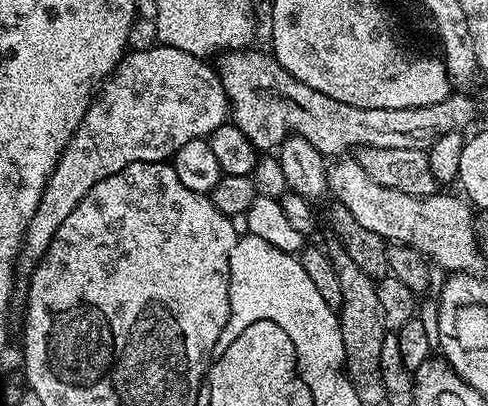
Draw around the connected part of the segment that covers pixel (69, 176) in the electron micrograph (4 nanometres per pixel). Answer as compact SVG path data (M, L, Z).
M158 43L156 47L141 48L138 52L130 51L122 56L117 69L100 85L99 91L89 103L87 114L83 114L83 122L79 122L75 134L67 142L25 231L25 242L21 245L19 257L20 271L25 271L25 274L32 273L36 268L47 246L51 246L55 230L63 226L67 214L71 214L71 210L79 206L79 202L85 197L87 190L95 186L95 182L103 182L103 178L119 174L119 170L135 162L168 161L177 153L179 146L192 140L208 138L218 126L230 119L229 99L212 63L209 64L202 57L192 56L190 52L169 48L163 43Z

